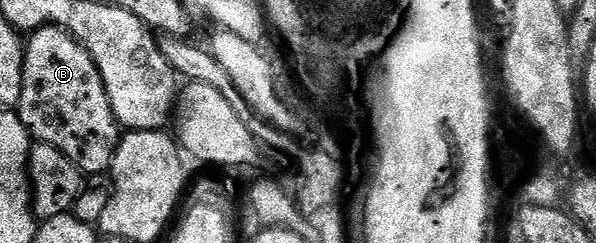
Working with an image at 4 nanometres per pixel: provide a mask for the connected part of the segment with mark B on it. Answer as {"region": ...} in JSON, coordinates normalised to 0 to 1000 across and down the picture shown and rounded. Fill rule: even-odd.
{"region":[[[67,111],[45,148],[30,469],[37,514],[60,588],[91,597],[91,613],[117,646],[117,663],[124,663],[128,691],[143,724],[168,728],[186,691],[195,605],[205,568],[205,519],[188,461],[178,350],[153,218],[106,115]]]}

